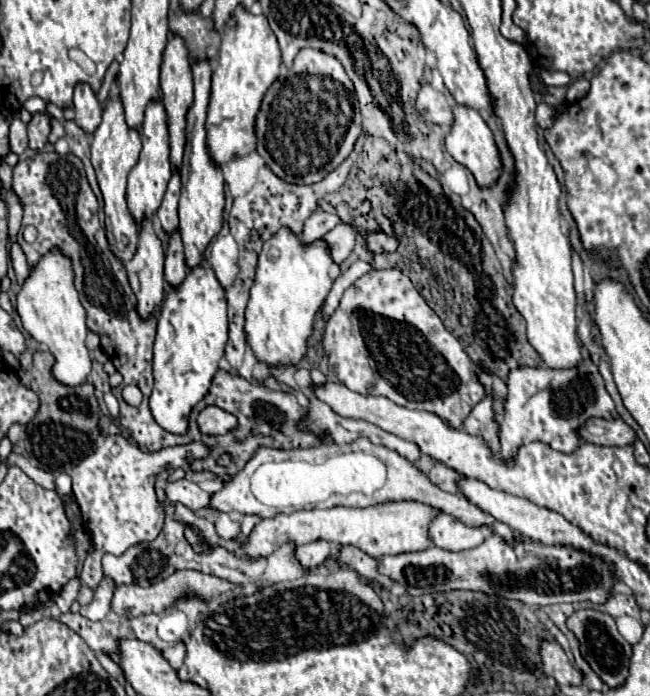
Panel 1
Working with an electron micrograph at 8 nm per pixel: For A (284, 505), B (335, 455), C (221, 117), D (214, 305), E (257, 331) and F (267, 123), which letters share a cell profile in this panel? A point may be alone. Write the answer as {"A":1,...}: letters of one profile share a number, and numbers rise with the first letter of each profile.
{"A":1,"B":1,"C":2,"D":3,"E":4,"F":5}

